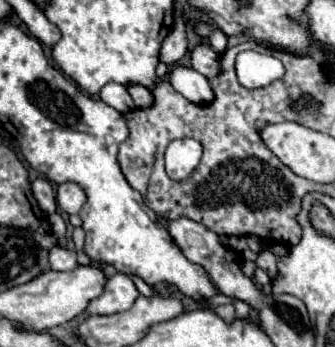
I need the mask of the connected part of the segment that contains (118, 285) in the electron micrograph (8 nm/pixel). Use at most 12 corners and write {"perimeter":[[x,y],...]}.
{"perimeter":[[127,274],[107,278],[89,314],[125,312],[139,292]]}

